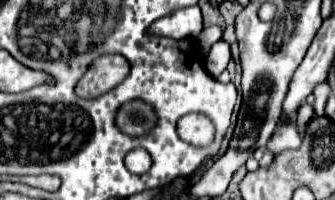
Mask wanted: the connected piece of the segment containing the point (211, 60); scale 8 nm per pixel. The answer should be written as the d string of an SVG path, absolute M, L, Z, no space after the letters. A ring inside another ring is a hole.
M220 39L211 47L204 61L204 68L207 72L210 72L210 76L220 76L226 70L230 58L232 58L230 56L230 46Z

